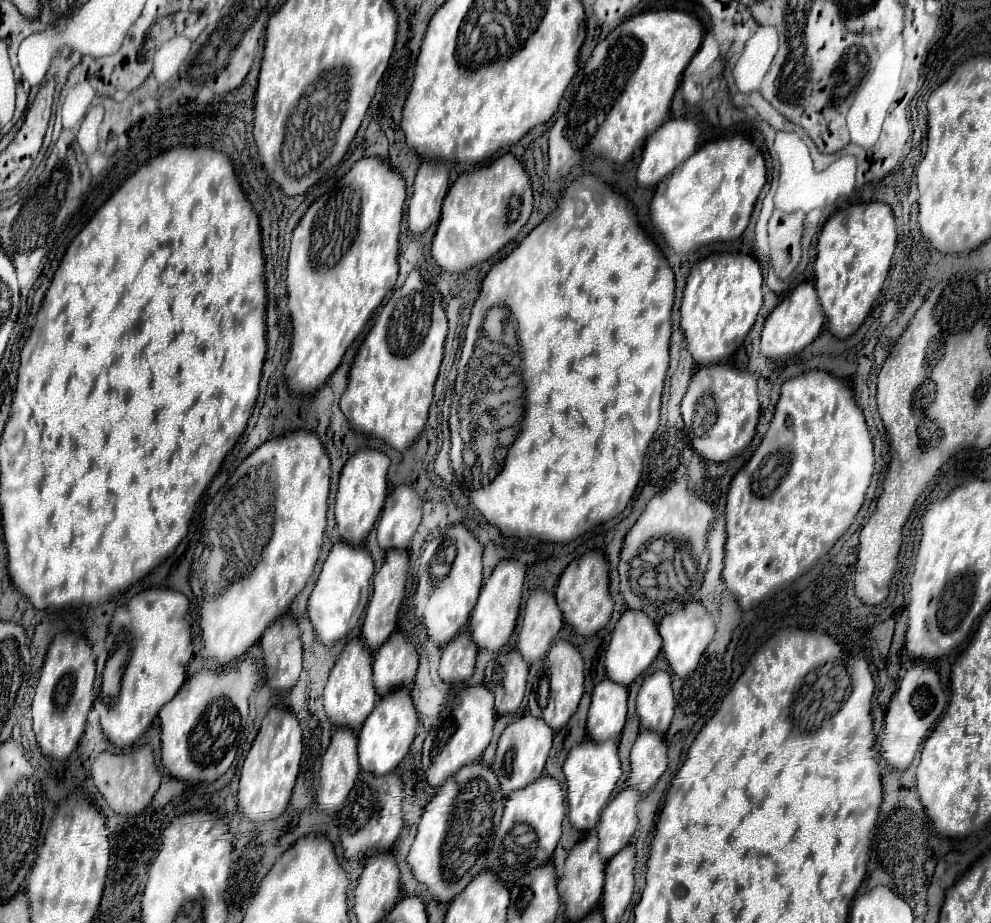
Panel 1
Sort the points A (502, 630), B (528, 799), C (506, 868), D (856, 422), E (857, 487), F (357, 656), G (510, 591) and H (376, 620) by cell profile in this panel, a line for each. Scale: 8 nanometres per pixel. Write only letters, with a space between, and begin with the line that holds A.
A G
B C
D E
F
H

